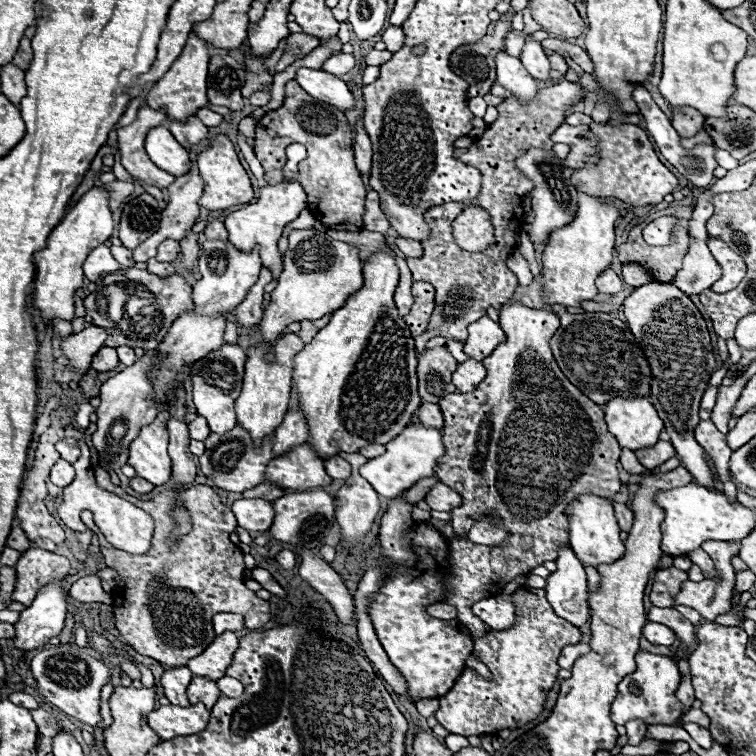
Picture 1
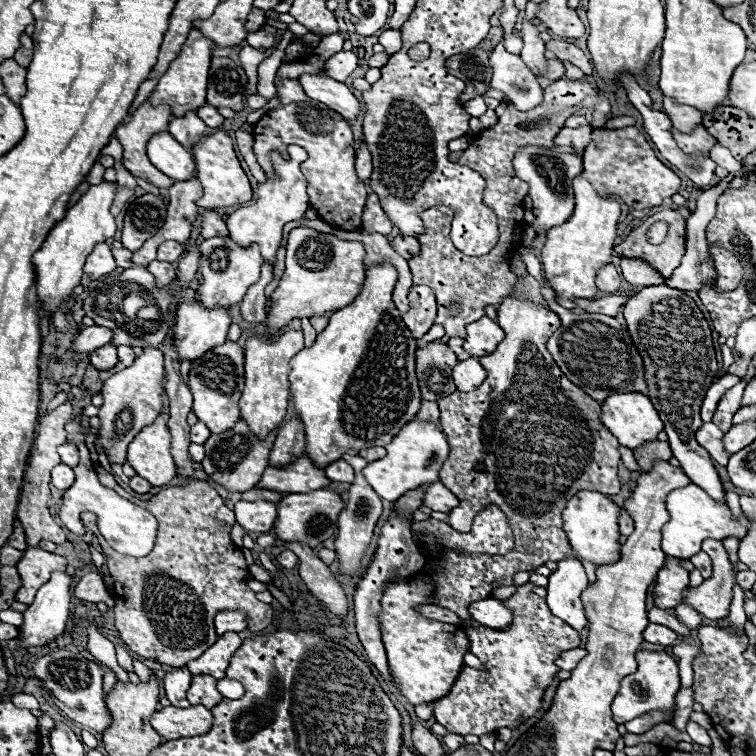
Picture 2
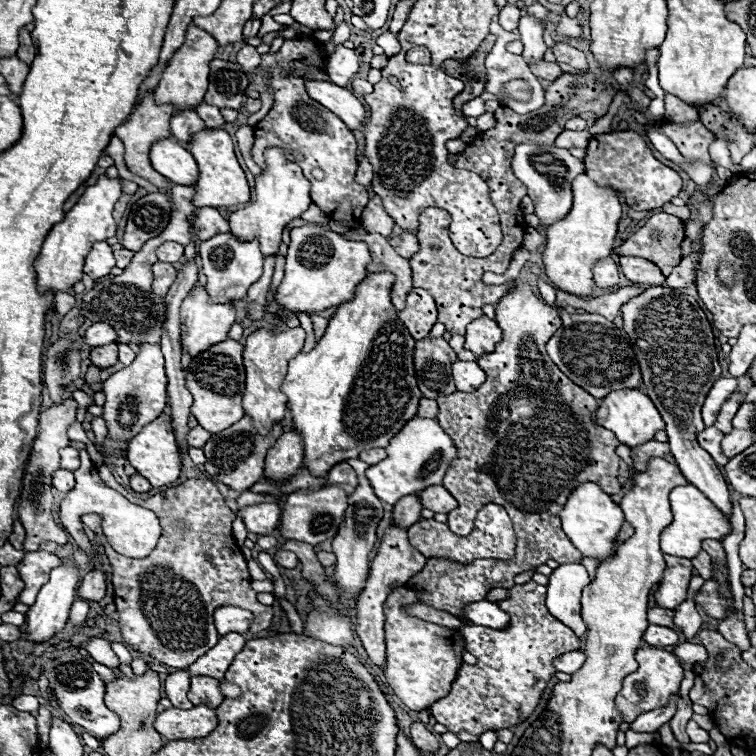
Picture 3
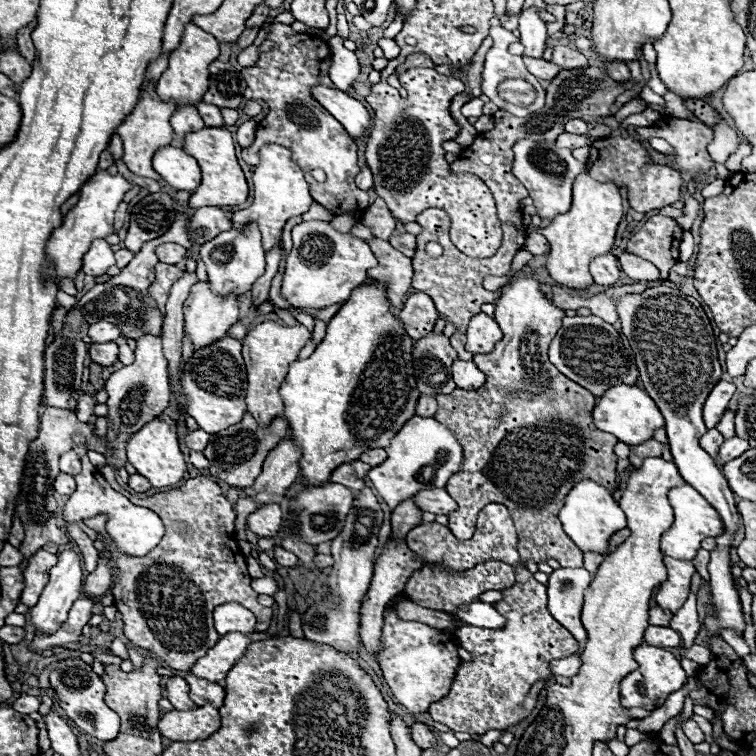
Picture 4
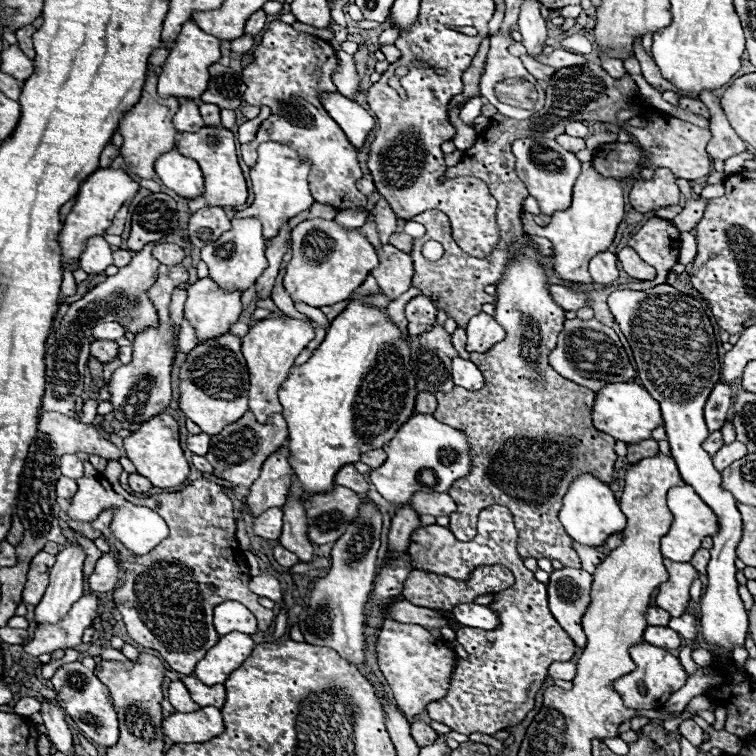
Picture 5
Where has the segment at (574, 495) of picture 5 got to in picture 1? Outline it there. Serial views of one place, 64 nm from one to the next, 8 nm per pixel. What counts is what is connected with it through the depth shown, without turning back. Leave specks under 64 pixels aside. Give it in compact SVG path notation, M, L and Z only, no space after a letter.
M584 494L572 504L568 504L568 522L570 522L570 548L582 564L598 566L624 556L624 542L620 540L620 528L614 518L614 508L606 498Z

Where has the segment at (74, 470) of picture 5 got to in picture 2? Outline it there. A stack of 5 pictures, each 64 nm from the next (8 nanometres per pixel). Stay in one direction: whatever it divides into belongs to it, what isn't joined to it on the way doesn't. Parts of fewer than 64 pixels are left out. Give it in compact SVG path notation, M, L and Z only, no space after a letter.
M66 442L66 444L62 444L60 448L58 448L58 454L62 456L62 462L64 464L68 464L68 466L76 466L76 462L78 462L78 448L76 448L76 444L72 444L72 442Z

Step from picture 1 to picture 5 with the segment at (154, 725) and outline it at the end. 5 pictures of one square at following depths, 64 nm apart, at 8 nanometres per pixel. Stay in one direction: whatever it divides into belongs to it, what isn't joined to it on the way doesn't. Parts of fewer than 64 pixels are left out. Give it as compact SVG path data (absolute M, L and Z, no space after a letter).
M204 706L196 712L174 712L162 722L162 732L172 742L208 742L224 732L222 714L214 706Z

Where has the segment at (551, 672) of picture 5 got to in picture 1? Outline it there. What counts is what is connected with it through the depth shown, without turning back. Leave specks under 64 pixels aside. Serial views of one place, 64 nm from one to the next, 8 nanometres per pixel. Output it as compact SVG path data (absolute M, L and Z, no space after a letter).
M584 642L572 644L572 646L568 646L568 648L562 650L562 654L558 656L558 664L560 664L562 668L570 670L570 668L574 666L576 658L580 658L580 656L584 656L584 654L588 654L588 652L590 652L590 644L584 644Z

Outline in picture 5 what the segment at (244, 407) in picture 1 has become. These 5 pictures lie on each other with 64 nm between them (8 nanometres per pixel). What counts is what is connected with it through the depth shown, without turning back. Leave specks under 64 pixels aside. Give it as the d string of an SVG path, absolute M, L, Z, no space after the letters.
M278 318L278 320L260 320L250 332L242 338L242 354L246 358L248 374L250 374L250 390L248 390L248 408L254 412L258 422L266 422L272 414L280 414L282 406L278 402L278 390L286 380L290 368L294 366L296 356L308 346L314 338L314 326L294 318Z

